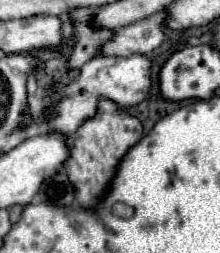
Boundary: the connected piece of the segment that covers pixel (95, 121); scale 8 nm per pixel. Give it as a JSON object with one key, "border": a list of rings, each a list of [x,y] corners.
{"border":[[[100,98],[96,114],[92,118],[86,118],[82,126],[74,132],[72,140],[66,138],[68,146],[68,160],[64,164],[64,170],[74,186],[74,198],[82,208],[94,208],[102,192],[112,180],[112,174],[120,162],[120,158],[126,154],[130,146],[134,146],[142,138],[142,124],[138,118],[126,114],[116,102],[108,98]]]}

